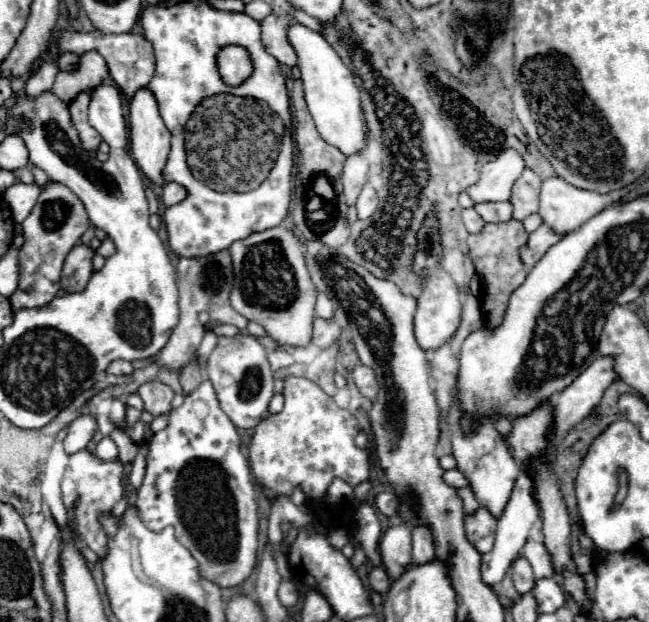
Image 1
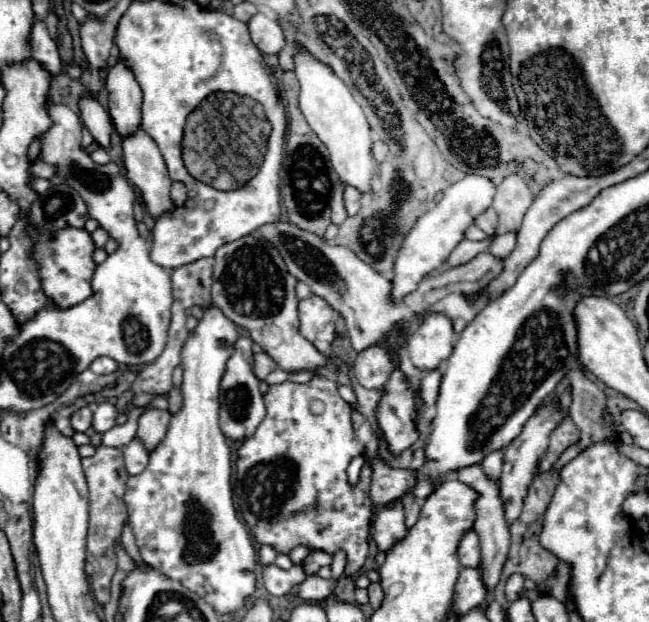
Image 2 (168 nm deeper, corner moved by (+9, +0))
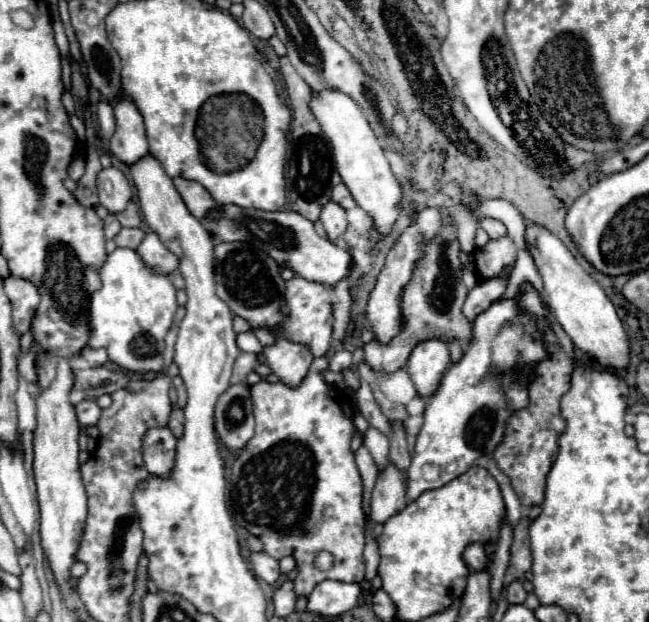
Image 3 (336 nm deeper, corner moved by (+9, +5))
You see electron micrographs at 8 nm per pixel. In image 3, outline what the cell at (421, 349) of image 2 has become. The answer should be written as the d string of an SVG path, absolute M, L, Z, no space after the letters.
M431 339L419 343L407 363L407 373L417 389L417 395L423 399L431 397L439 387L439 381L443 379L443 373L449 365L451 361L445 341Z

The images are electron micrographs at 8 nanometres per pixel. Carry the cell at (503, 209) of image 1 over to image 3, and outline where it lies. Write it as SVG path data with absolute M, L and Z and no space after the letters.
M481 219L481 227L487 231L487 235L491 239L499 239L499 237L507 235L505 225L501 221L495 221L495 219Z

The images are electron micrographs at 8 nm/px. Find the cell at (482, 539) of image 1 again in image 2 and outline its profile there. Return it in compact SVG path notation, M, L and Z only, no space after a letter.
M475 530L465 532L457 552L459 552L459 562L463 566L477 566L481 562L481 546L479 546L479 536Z

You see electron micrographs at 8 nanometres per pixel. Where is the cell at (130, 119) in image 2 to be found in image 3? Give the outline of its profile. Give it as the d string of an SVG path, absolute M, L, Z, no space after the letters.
M123 97L115 105L115 119L117 119L117 131L111 137L109 151L121 163L133 165L135 161L139 161L149 153L143 117L137 111L137 107L127 97Z

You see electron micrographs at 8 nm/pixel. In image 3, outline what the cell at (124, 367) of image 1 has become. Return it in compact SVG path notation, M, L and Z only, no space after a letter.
M85 347L85 349L81 351L81 355L89 361L91 367L97 367L97 365L105 365L105 363L107 363L107 351L105 351L105 349Z

